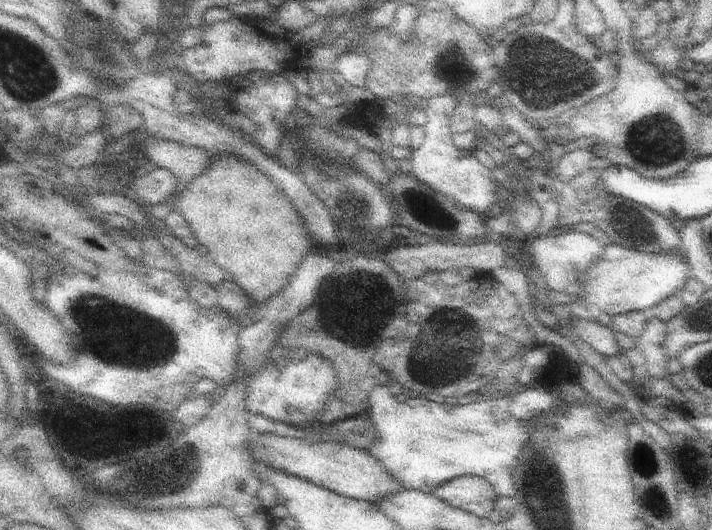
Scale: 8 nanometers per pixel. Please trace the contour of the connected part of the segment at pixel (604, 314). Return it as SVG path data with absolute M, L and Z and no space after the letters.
M609 243L602 257L588 270L579 297L585 299L585 306L603 319L633 311L655 308L664 300L677 294L691 276L687 258L677 251L644 251Z

